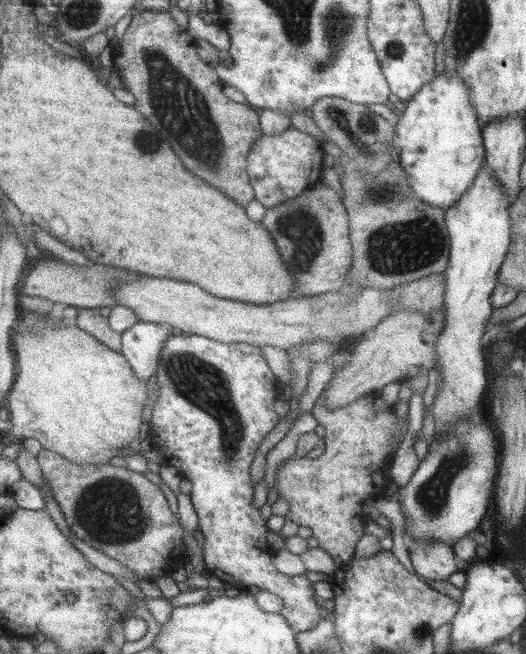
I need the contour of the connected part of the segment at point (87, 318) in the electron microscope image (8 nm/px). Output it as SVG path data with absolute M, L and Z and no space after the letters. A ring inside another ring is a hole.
M79 309L75 320L84 332L95 336L108 348L121 352L121 334L112 330L108 319L100 315L99 309Z

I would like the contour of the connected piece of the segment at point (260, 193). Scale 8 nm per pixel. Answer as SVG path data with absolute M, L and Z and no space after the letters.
M290 126L280 134L263 134L248 153L247 171L255 198L268 210L302 194L321 180L325 150L319 140Z

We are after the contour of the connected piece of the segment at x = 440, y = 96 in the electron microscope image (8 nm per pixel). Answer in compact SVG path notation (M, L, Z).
M445 71L424 84L399 114L399 123L395 126L395 145L399 148L399 162L407 174L408 182L421 201L448 210L473 183L487 155L483 145L483 128L469 95L469 86Z

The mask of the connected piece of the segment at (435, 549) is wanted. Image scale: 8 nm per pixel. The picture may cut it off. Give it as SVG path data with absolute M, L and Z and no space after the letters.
M412 542L409 548L414 570L425 579L448 580L451 574L462 568L446 542Z

